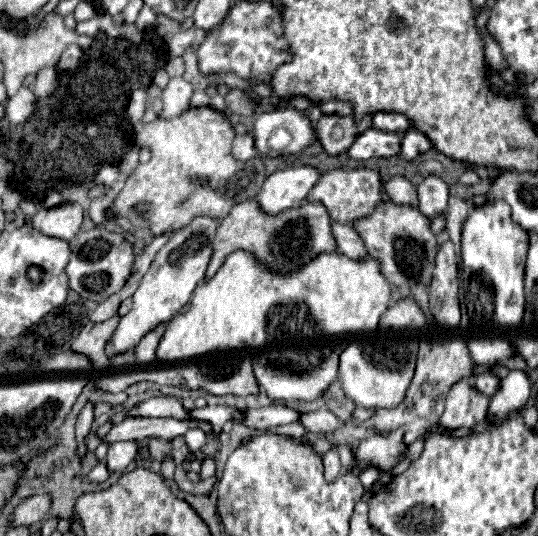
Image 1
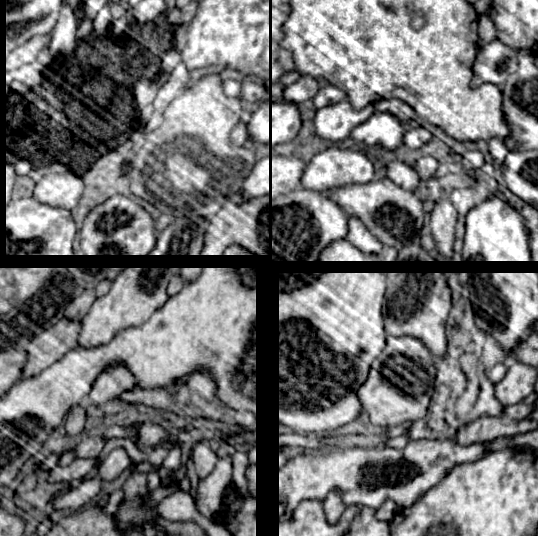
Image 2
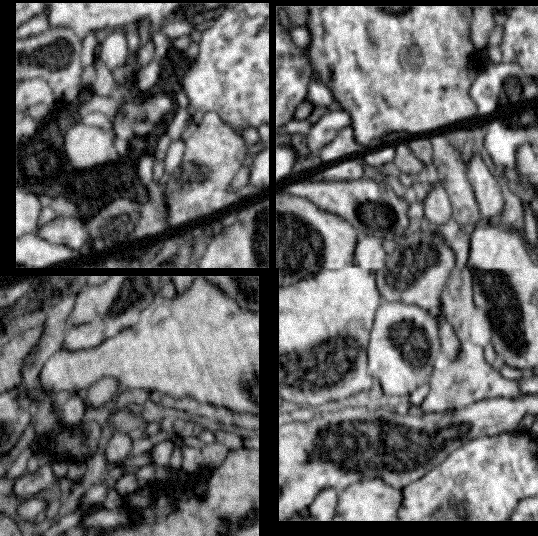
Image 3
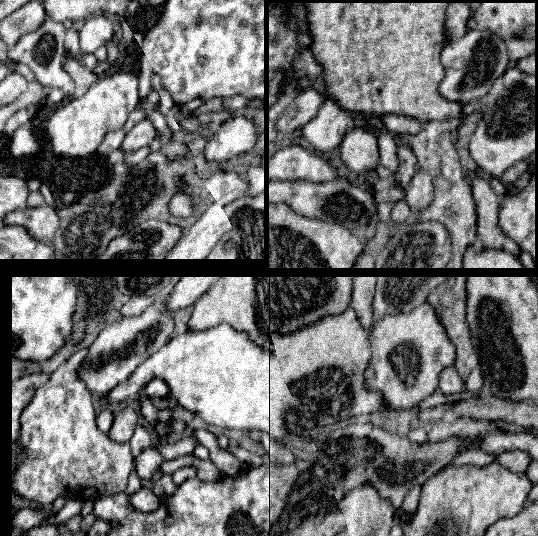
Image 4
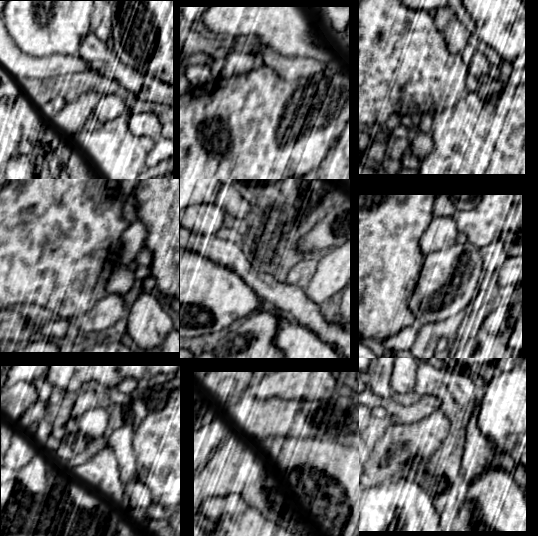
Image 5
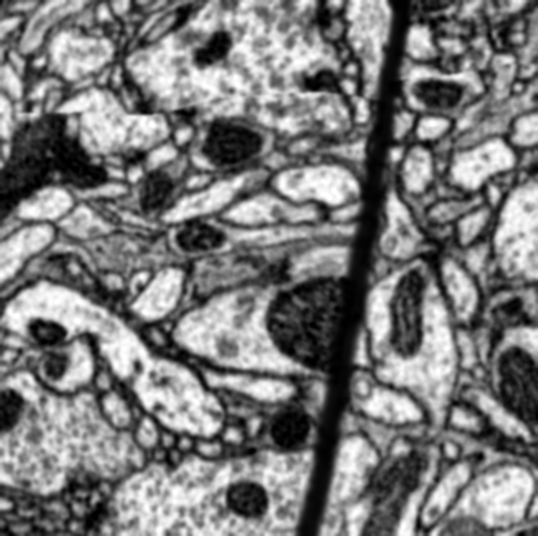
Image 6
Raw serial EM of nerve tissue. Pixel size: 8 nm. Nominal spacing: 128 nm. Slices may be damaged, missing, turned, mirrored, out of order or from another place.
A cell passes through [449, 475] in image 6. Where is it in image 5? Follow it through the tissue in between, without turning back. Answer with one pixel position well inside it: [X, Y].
[111, 106]

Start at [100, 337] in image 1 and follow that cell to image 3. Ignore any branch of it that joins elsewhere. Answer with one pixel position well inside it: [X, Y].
[10, 364]

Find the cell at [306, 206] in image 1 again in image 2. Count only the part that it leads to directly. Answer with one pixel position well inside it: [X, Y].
[284, 235]

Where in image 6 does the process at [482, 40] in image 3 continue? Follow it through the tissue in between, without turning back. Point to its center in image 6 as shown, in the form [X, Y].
[416, 40]

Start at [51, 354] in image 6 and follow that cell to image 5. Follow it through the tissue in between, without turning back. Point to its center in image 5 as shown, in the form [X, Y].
[251, 349]

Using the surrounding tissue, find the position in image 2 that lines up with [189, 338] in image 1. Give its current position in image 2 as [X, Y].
[174, 321]

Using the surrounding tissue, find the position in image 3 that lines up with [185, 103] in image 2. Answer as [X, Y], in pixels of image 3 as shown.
[200, 138]

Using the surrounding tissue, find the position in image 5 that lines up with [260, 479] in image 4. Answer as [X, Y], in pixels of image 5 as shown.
[249, 92]

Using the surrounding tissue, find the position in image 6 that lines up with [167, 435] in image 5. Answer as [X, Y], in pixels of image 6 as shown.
[175, 61]

